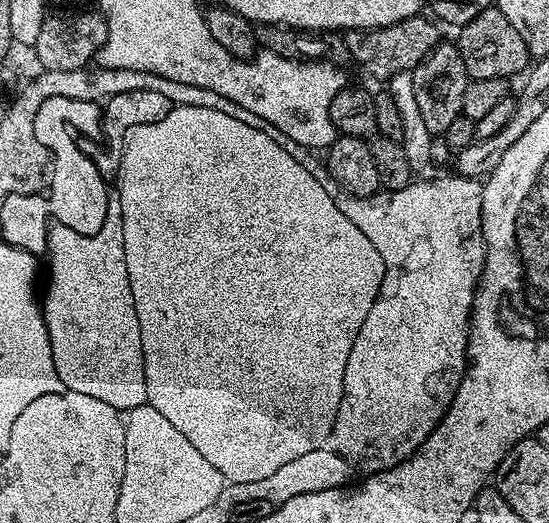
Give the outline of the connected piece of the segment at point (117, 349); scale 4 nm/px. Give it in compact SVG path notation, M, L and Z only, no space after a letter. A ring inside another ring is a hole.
M118 228L112 230L84 230L74 232L54 230L52 236L46 238L46 252L50 253L50 287L48 287L48 326L54 342L54 354L58 364L58 384L60 392L54 397L75 397L86 395L88 399L97 400L105 407L112 407L117 414L147 403L146 394L147 352L144 350L144 334L134 336L68 336L77 328L84 332L88 324L95 320L104 320L104 328L108 332L116 332L120 324L128 332L138 328L138 317L134 316L134 292L132 278L128 267L128 252L120 242Z

